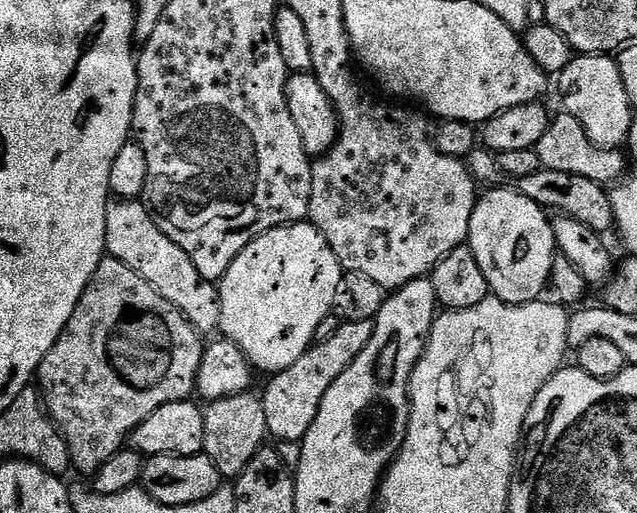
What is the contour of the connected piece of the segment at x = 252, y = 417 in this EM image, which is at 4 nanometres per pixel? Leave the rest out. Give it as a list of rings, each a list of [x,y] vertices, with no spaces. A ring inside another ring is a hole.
[[[245,393],[224,396],[211,402],[204,411],[204,445],[205,455],[216,465],[216,469],[227,480],[237,480],[239,475],[256,457],[256,453],[268,439],[264,421],[264,405],[257,394]]]

